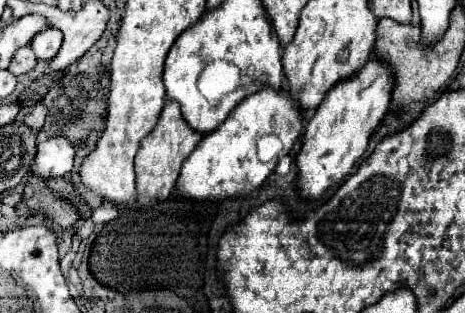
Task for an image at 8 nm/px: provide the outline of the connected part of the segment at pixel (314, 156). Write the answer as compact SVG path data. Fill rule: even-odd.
M373 53L357 75L349 77L349 81L333 85L333 89L325 95L325 101L317 107L313 119L307 123L305 141L301 153L297 155L299 191L303 197L317 199L329 187L343 183L355 161L367 151L371 133L387 113L391 103L389 93L393 93L393 73L389 73L389 65L373 61Z

